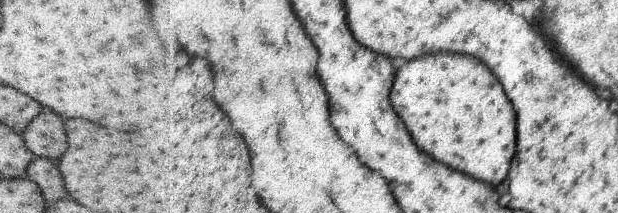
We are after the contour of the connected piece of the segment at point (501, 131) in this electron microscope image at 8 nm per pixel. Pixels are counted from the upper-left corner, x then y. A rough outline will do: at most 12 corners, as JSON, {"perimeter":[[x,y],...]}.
{"perimeter":[[479,59],[407,63],[393,103],[437,161],[499,185],[515,109]]}

